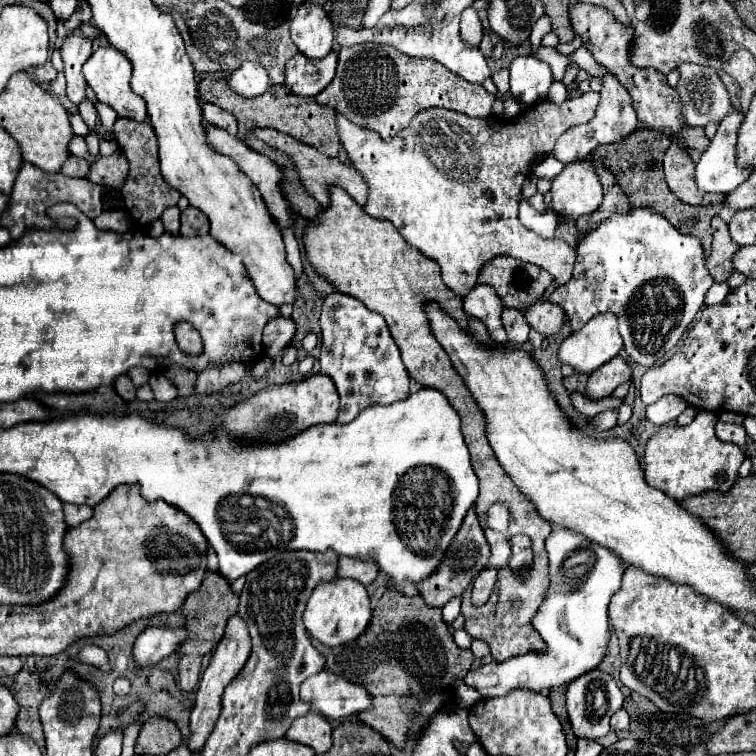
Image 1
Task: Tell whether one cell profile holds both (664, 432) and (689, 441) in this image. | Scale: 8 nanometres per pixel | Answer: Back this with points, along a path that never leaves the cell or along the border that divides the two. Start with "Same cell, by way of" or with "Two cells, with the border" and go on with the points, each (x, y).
Same cell, by way of (667, 443)

